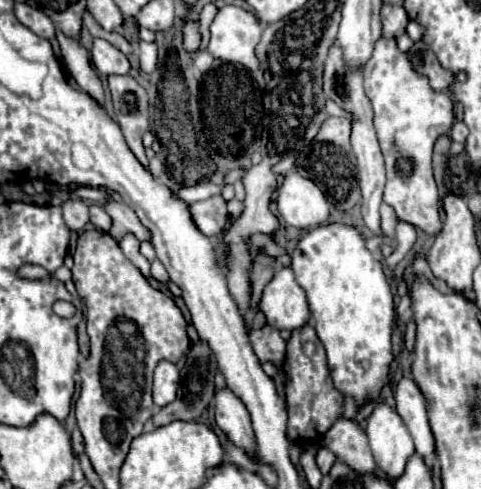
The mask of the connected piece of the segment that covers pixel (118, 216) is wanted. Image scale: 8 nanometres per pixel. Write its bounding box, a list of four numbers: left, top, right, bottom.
[103,203,151,241]

